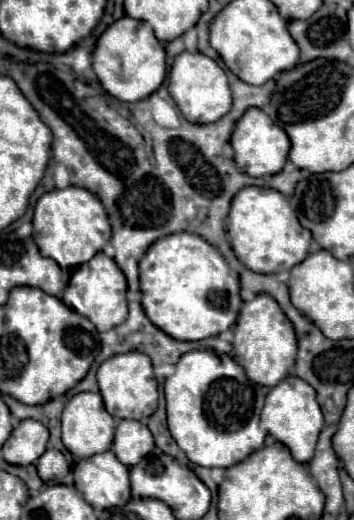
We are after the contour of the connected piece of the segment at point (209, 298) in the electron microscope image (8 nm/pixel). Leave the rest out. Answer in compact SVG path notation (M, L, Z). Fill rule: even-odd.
M189 232L163 236L139 262L143 310L157 328L175 340L217 336L233 326L241 310L241 298L233 294L231 274L225 258L201 236Z

